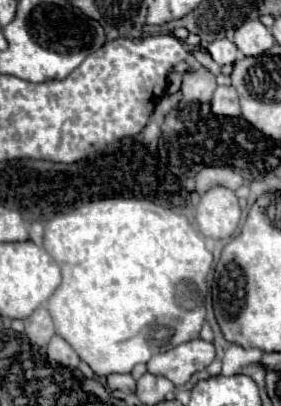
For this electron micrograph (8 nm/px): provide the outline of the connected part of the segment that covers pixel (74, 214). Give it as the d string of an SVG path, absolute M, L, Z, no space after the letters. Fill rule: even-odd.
M196 176L195 179L195 191L191 193L190 197L190 212L172 212L170 208L162 208L162 206L158 206L158 204L154 204L154 202L150 202L150 200L136 200L136 198L100 198L100 200L94 200L94 202L88 202L88 204L82 204L80 208L76 208L76 210L72 210L72 212L66 212L66 214L58 214L58 216L54 216L54 218L50 218L46 224L44 224L44 248L46 248L46 252L60 264L60 268L62 268L62 282L60 282L60 286L58 286L58 290L50 296L50 300L48 300L48 310L50 310L50 314L52 314L52 318L54 318L54 326L56 326L56 334L58 336L62 336L62 338L66 338L66 342L70 342L70 346L74 346L74 350L78 352L78 356L98 374L98 376L108 376L108 374L114 374L114 372L132 372L132 368L136 366L136 364L146 364L154 354L158 354L158 352L164 352L164 350L168 350L168 348L174 348L174 346L178 346L178 344L184 344L184 342L188 342L188 340L194 340L202 329L202 325L204 324L204 320L206 317L206 308L203 305L203 297L205 294L205 289L207 289L207 281L206 276L211 275L211 272L216 272L216 264L222 254L222 250L224 250L224 246L232 240L234 236L240 234L240 228L236 227L234 230L234 234L230 236L230 238L210 238L210 236L204 236L202 232L200 232L200 228L198 228L198 224L196 224L196 206L200 204L200 194L196 192Z

